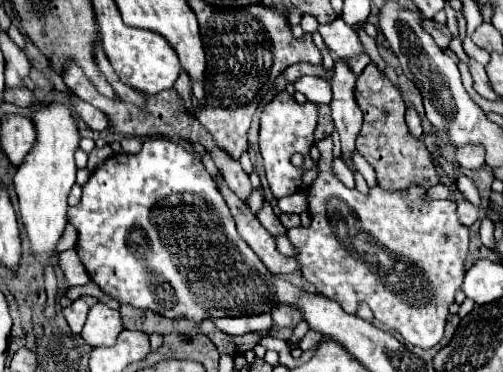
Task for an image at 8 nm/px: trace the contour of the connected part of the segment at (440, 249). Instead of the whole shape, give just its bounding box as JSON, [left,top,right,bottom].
[288,137,470,349]

